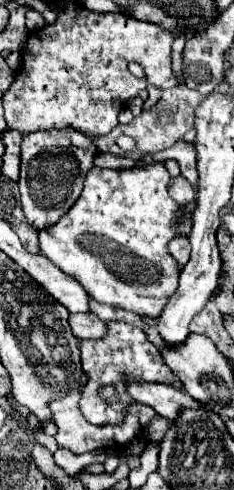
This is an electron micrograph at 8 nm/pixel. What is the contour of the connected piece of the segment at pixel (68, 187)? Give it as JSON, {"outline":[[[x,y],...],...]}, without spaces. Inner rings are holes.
{"outline":[[[63,127],[55,131],[37,131],[23,137],[21,143],[21,205],[31,227],[45,229],[65,215],[83,191],[83,181],[97,157],[97,147],[91,135],[77,131],[75,127]]]}

